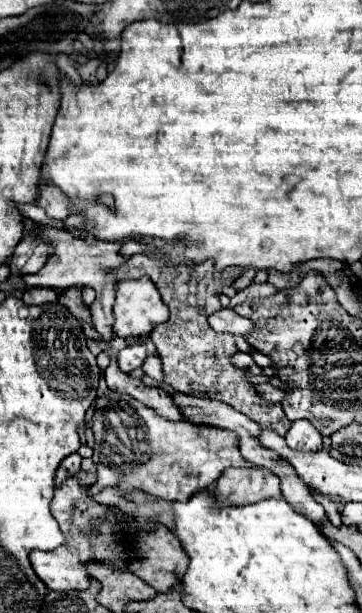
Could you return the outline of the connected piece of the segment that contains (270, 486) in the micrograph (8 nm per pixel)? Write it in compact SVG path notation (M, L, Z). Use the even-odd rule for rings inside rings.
M227 469L213 485L213 497L219 505L251 505L267 497L281 497L279 477L267 469Z

